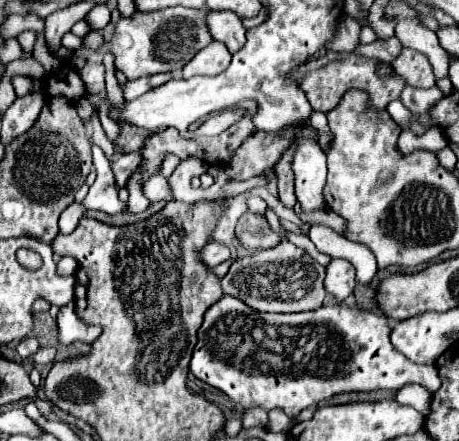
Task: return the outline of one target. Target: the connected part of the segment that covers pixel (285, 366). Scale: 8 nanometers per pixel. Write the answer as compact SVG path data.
M222 296L204 314L204 322L198 328L198 344L190 360L190 370L196 378L222 390L244 408L272 410L280 406L290 418L320 400L350 390L398 390L406 384L420 384L428 392L436 392L442 384L436 366L410 362L392 348L388 334L390 328L386 316L348 308L344 304L328 302L312 312L268 314L252 310L234 296Z

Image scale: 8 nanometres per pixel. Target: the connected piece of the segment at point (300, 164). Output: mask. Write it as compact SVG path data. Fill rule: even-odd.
M314 140L300 142L294 154L292 170L296 176L296 198L302 210L314 212L322 208L322 188L326 184L326 154L322 154L322 148L318 148Z

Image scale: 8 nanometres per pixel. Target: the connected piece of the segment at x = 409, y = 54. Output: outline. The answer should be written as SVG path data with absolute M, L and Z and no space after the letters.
M404 48L402 54L392 62L394 72L404 76L414 88L432 88L436 86L436 78L432 74L432 66L428 58L420 52Z

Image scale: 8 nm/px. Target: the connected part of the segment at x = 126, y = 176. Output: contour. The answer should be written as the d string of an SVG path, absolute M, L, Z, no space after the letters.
M128 152L128 154L120 154L118 158L114 158L114 160L112 160L112 170L114 170L114 174L116 174L116 184L118 184L120 188L124 188L126 182L130 180L130 176L132 176L136 170L140 170L142 162L144 162L142 152Z

